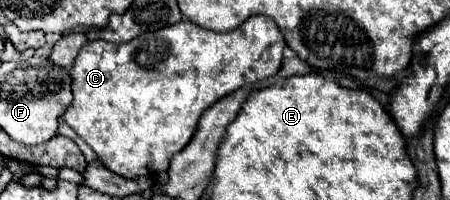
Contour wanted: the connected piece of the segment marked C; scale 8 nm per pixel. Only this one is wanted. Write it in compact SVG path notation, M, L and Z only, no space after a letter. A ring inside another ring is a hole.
M251 16L233 32L221 34L181 20L157 32L143 34L127 44L105 40L87 42L73 66L73 104L65 110L63 120L95 150L99 160L123 178L157 174L169 168L173 154L181 152L197 130L203 112L219 98L229 96L241 86L275 76L283 62L285 36L267 16Z

